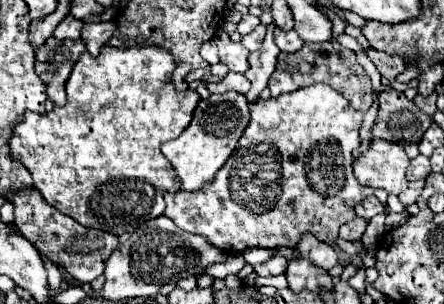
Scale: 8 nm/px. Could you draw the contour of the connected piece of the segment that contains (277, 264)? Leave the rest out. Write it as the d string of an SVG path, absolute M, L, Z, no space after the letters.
M275 256L275 258L269 258L263 264L255 264L253 270L255 270L257 276L277 276L277 274L285 272L285 266L287 266L287 260L281 258L281 256Z

